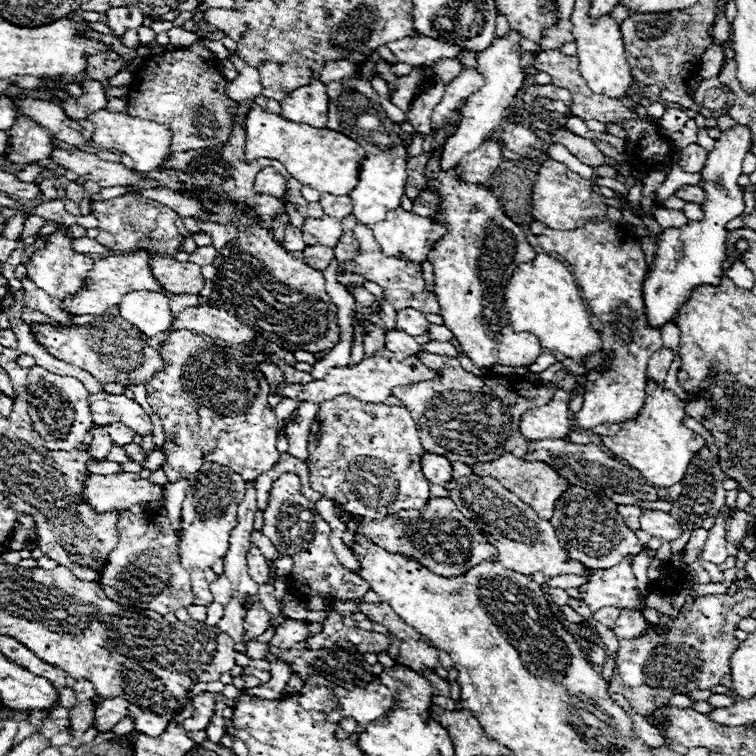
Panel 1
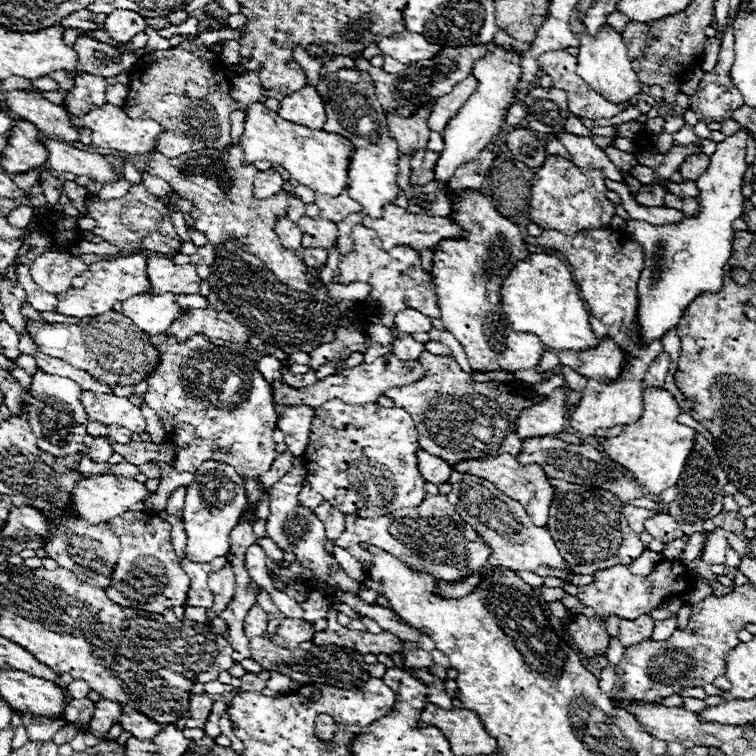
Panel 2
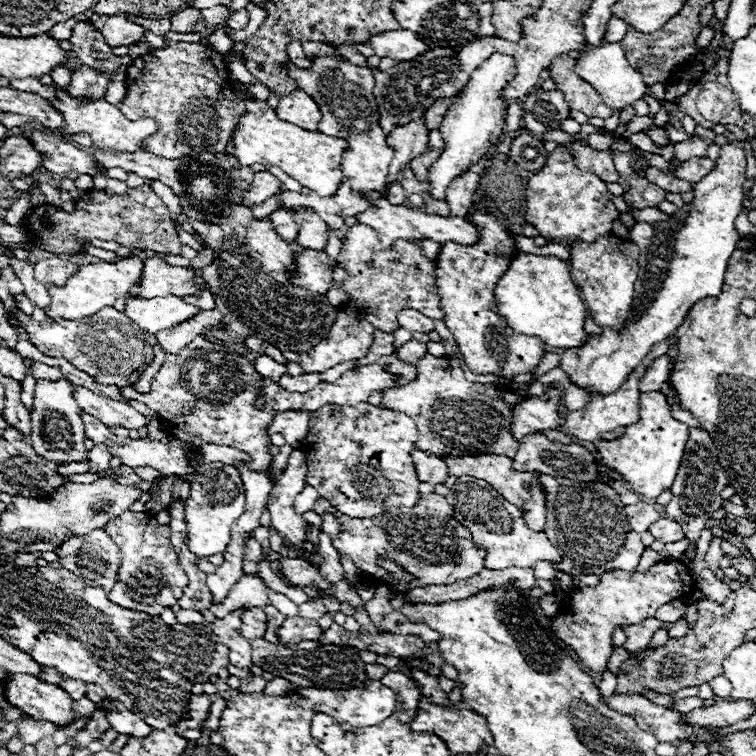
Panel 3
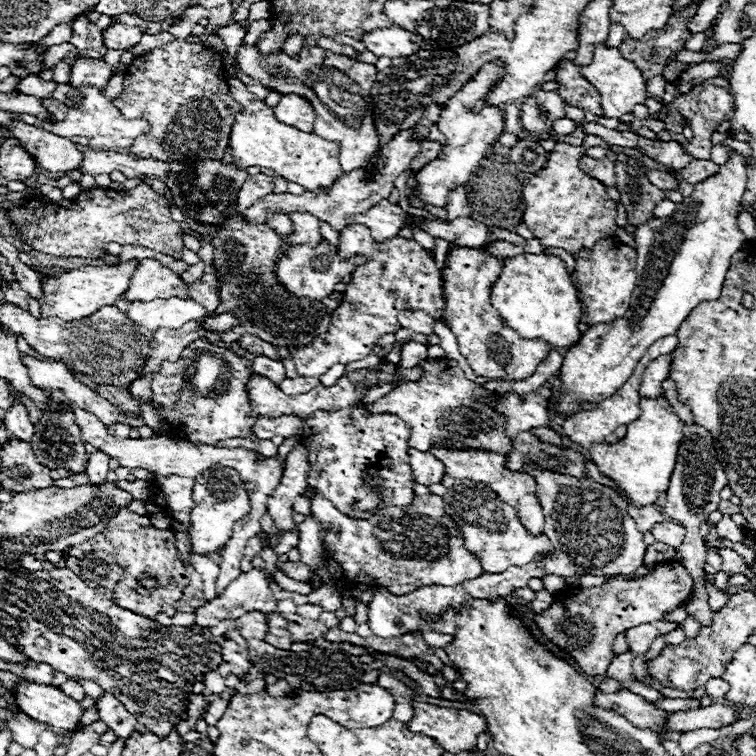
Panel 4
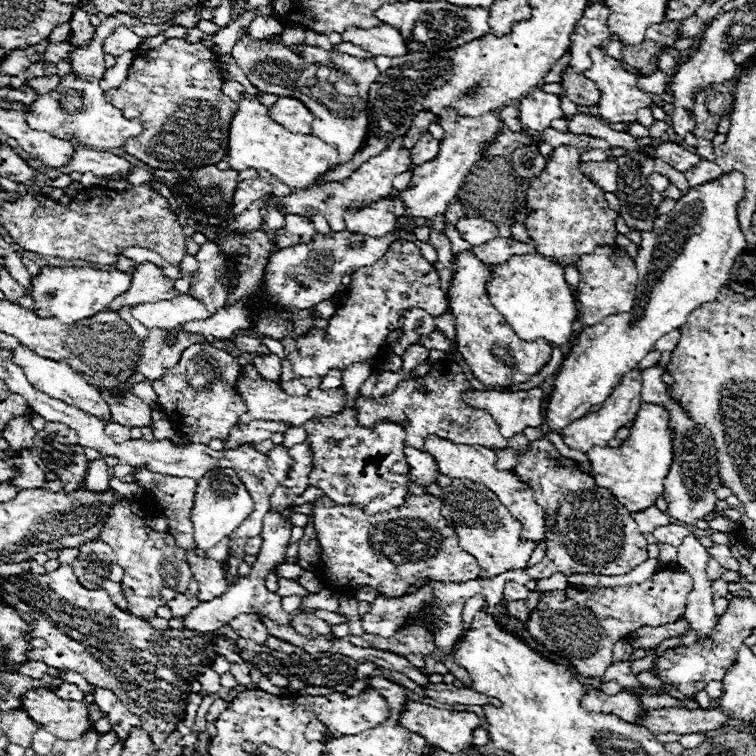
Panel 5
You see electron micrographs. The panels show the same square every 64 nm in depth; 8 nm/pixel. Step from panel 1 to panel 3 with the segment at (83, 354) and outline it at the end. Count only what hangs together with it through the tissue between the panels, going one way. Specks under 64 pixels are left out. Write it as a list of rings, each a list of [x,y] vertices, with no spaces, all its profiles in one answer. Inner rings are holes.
[[[102,308],[96,312],[96,316],[88,316],[84,320],[44,320],[36,322],[32,316],[26,316],[24,312],[16,312],[16,320],[20,322],[20,328],[26,330],[28,340],[46,356],[52,358],[66,358],[74,364],[74,368],[86,372],[92,376],[98,384],[116,384],[120,388],[132,386],[142,372],[152,364],[154,350],[150,342],[146,340],[144,332],[132,324],[122,312],[112,308]]]

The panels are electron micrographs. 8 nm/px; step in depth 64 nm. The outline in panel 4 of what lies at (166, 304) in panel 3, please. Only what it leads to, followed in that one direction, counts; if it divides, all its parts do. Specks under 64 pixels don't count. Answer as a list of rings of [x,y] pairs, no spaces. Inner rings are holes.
[[[168,298],[152,302],[132,302],[128,308],[128,318],[146,330],[156,328],[180,328],[190,320],[200,320],[206,316],[206,308],[196,304],[192,298]]]

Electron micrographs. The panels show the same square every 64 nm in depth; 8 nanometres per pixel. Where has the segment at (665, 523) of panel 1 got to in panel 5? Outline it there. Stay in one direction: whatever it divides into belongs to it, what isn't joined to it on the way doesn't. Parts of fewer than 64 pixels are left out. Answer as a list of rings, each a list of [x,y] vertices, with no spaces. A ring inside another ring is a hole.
[[[670,524],[670,526],[660,526],[654,530],[654,536],[660,544],[670,544],[670,546],[680,546],[680,542],[690,536],[690,532],[684,526]]]

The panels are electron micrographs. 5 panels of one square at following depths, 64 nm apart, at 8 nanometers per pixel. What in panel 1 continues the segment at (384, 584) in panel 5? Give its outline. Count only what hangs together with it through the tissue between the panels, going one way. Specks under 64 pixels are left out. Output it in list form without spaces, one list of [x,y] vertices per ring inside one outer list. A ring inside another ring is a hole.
[[[432,498],[428,500],[428,506],[424,510],[402,510],[380,520],[350,520],[348,530],[342,536],[344,544],[350,550],[354,548],[356,534],[364,534],[374,544],[384,546],[388,552],[414,558],[416,562],[444,578],[462,576],[476,564],[486,562],[496,554],[496,548],[486,542],[480,528],[472,520],[464,518],[450,498]]]

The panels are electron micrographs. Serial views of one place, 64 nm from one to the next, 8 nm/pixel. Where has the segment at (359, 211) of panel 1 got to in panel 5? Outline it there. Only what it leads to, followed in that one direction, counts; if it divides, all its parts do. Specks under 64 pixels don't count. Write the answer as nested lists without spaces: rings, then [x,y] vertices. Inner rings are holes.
[[[248,28],[234,44],[230,56],[260,92],[274,96],[296,96],[296,100],[300,100],[316,116],[312,136],[318,136],[328,144],[336,144],[340,162],[352,160],[354,152],[366,138],[368,88],[380,76],[374,58],[360,60],[350,54],[328,52],[308,44],[284,46],[280,36],[276,36],[276,40],[252,40]]]

